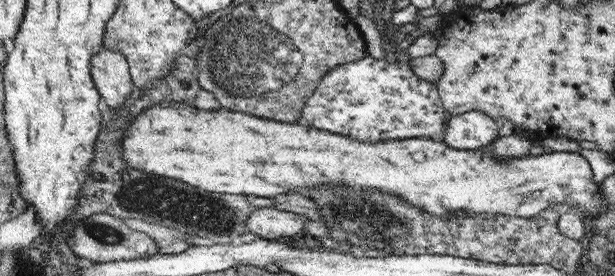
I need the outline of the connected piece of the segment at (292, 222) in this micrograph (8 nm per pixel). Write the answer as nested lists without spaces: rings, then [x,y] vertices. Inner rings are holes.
[[[256,208],[246,218],[248,232],[260,236],[260,240],[278,240],[280,236],[304,236],[304,224],[308,218],[296,216],[294,212],[282,212],[278,208]]]

